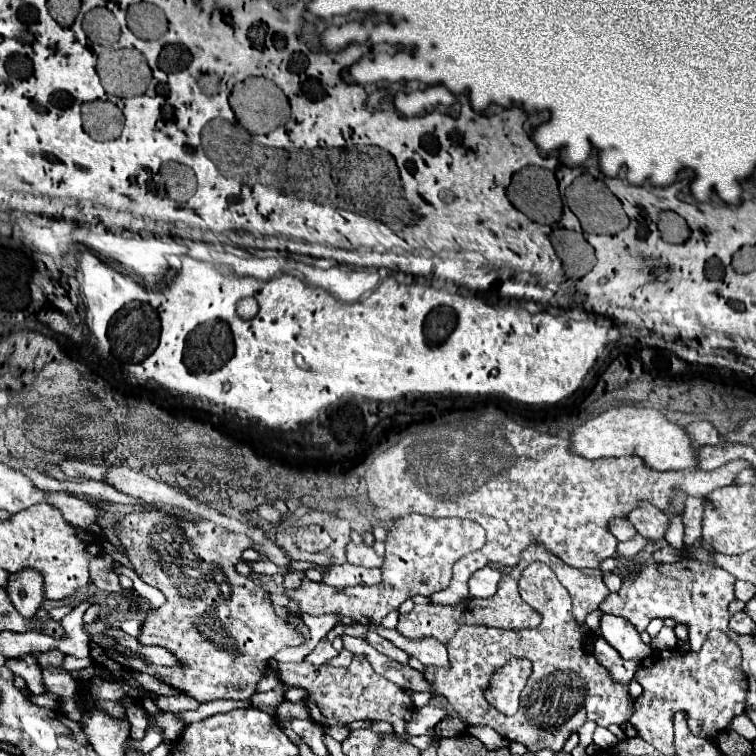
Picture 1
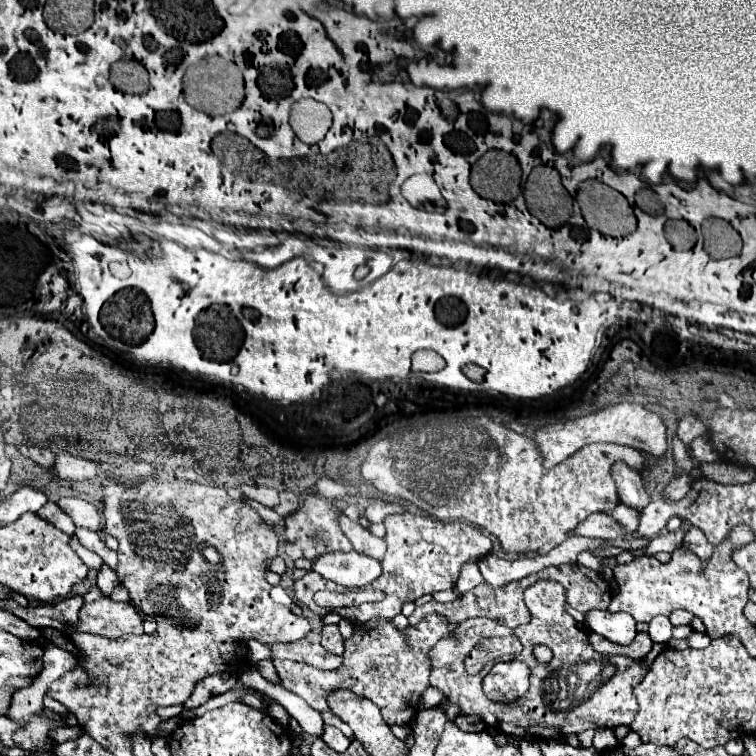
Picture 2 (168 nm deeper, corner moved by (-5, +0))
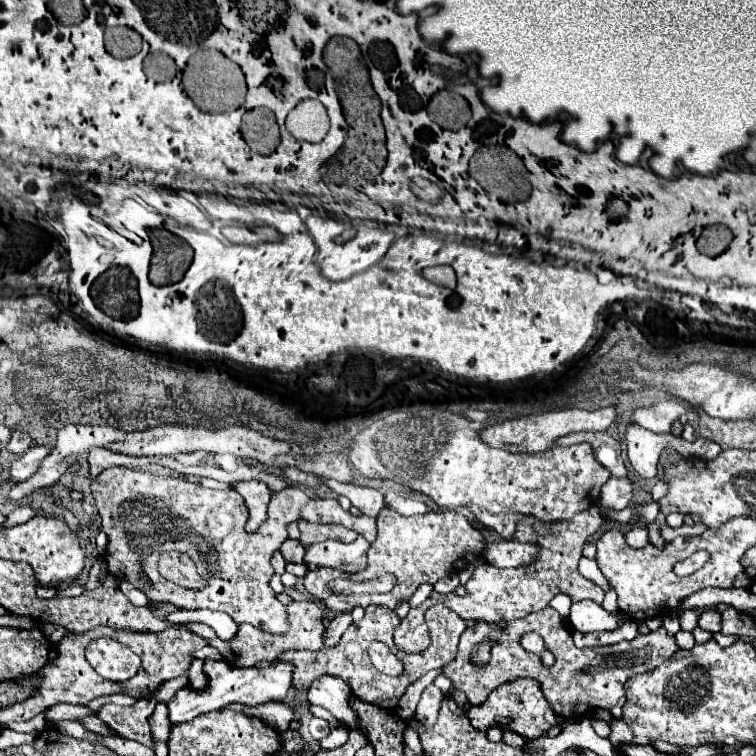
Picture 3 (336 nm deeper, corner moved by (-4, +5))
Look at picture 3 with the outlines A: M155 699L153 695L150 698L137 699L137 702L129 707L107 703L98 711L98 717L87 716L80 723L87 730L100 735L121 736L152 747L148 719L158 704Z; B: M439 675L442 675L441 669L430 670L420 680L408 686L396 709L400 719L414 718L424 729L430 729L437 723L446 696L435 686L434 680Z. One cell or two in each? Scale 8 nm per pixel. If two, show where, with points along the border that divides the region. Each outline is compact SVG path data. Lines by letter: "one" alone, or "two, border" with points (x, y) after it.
A: two, border (97, 717), (108, 724), (119, 735)
B: two, border (433, 683), (420, 694), (413, 717)

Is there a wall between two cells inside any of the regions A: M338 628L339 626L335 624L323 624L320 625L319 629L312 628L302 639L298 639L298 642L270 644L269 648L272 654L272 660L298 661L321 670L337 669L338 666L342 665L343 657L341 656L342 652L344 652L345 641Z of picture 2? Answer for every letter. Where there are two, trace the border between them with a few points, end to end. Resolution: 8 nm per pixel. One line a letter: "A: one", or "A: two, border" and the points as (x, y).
A: two, border (318, 629), (320, 644), (327, 651), (340, 656)

